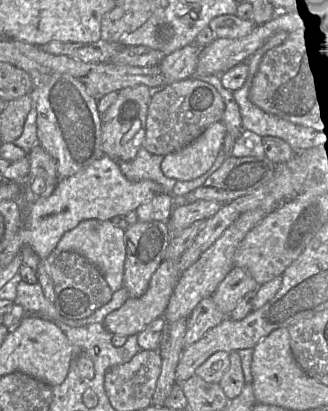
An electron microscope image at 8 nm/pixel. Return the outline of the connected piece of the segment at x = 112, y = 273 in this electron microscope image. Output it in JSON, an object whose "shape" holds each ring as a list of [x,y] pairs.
{"shape":[[[84,220],[77,227],[66,232],[54,251],[72,251],[87,258],[103,275],[112,292],[123,287],[124,261],[126,257],[125,231],[110,221]]]}

